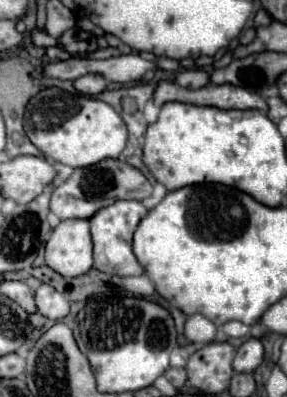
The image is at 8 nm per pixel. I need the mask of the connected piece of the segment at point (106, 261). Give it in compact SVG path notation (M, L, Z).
M115 201L115 205L109 205L107 209L99 209L95 217L91 217L91 237L93 237L93 267L127 277L127 275L143 275L143 267L137 263L137 257L133 255L131 243L133 243L133 233L139 225L139 221L147 215L147 209L143 207L141 201Z

